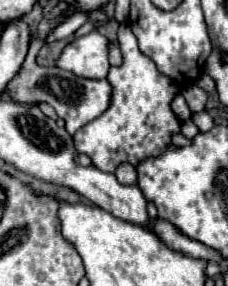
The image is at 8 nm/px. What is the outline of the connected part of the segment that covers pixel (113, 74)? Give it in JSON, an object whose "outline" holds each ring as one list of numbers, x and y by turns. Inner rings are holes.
{"outline":[[127,24,119,26,117,42,123,54,123,64,111,66,107,74,107,82,113,88,111,104,99,118,79,128,73,136,77,152,87,154,103,172,115,172,117,166,125,162,137,166,147,158,165,154,173,146,171,136,181,132,181,122,171,110,171,100,177,94,173,80,157,72,155,62,139,50,137,38]]}

